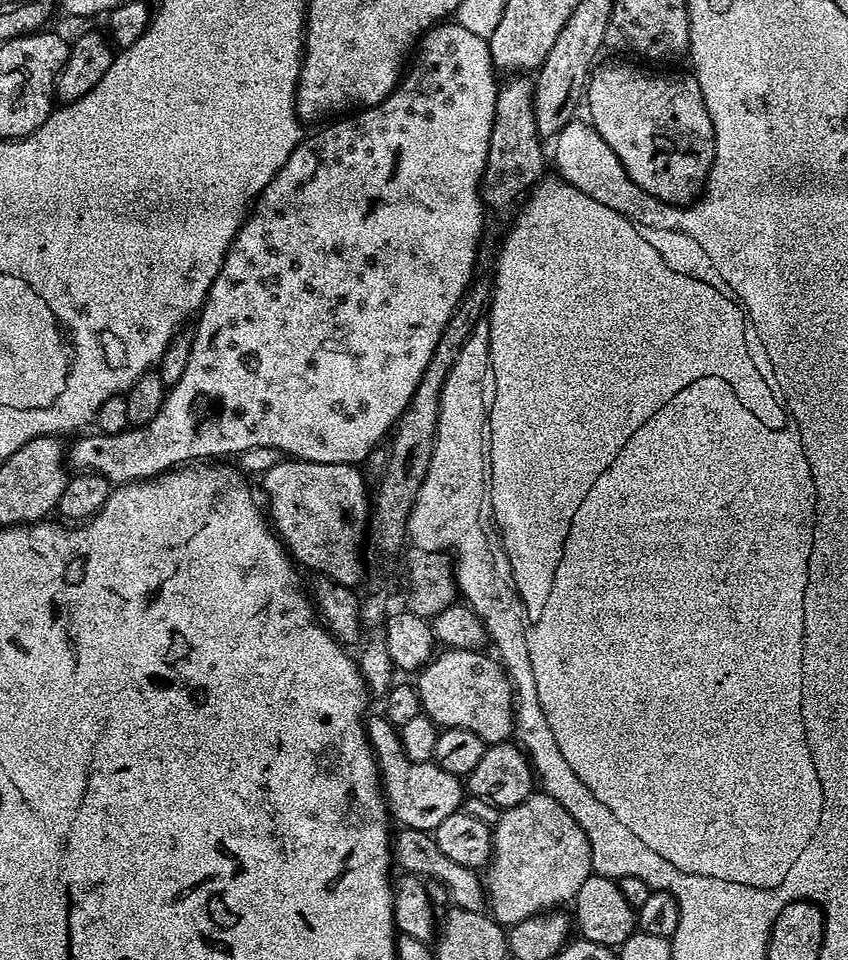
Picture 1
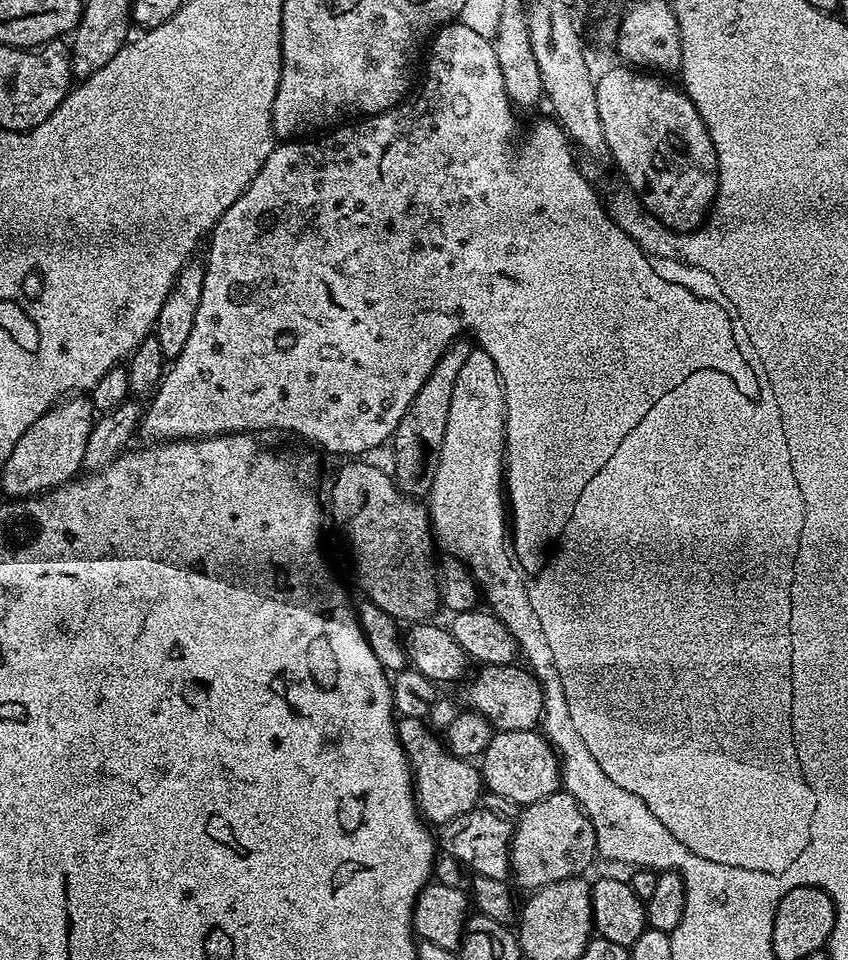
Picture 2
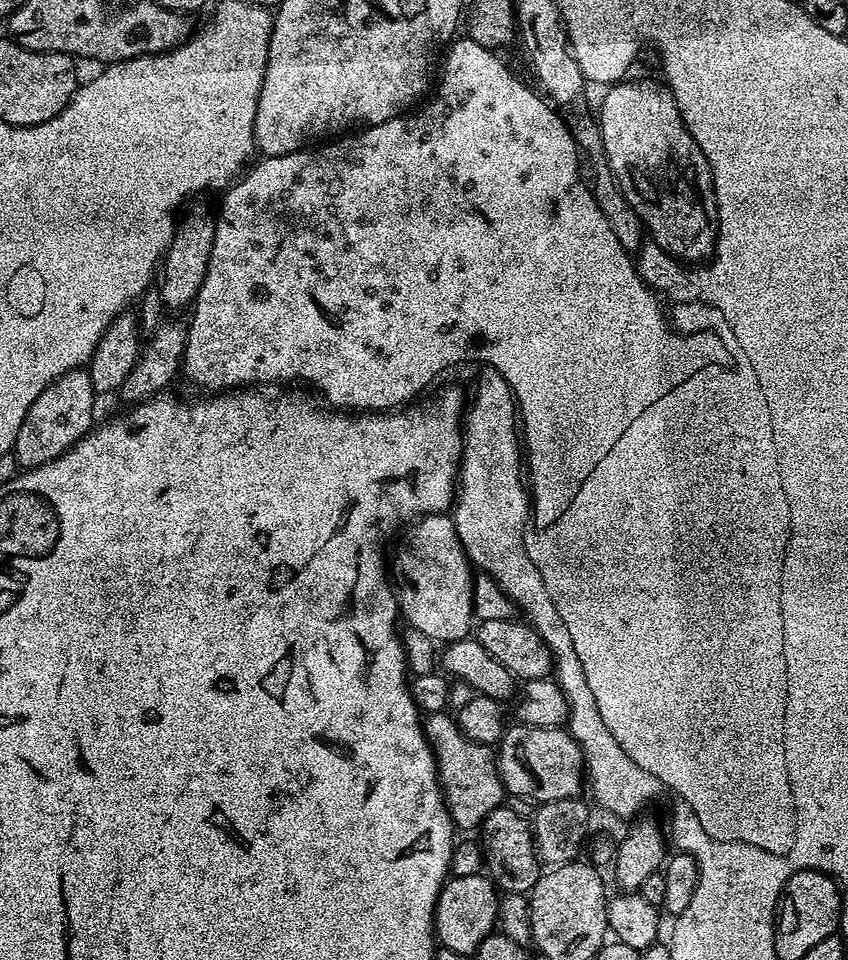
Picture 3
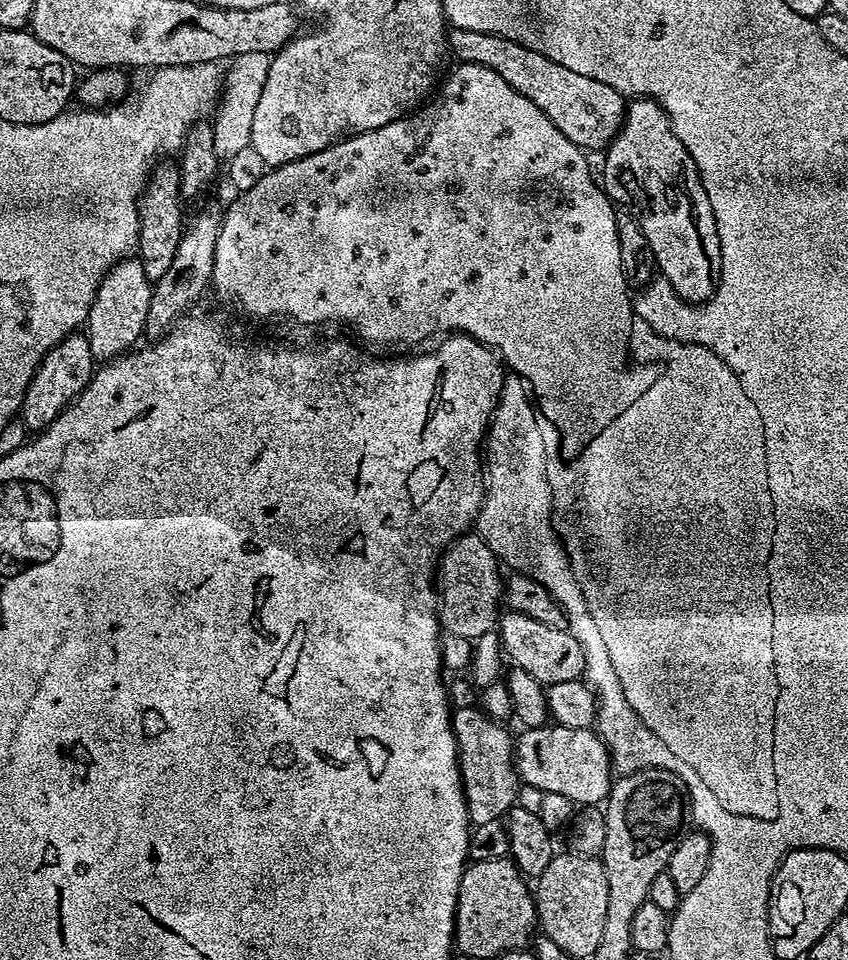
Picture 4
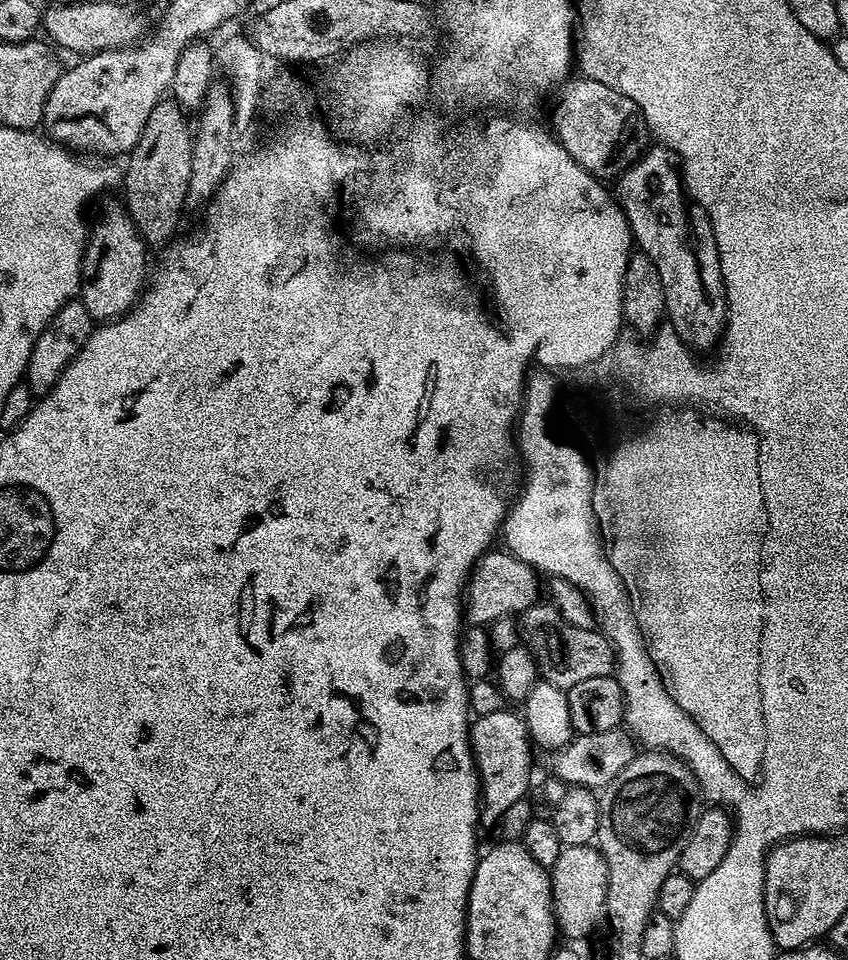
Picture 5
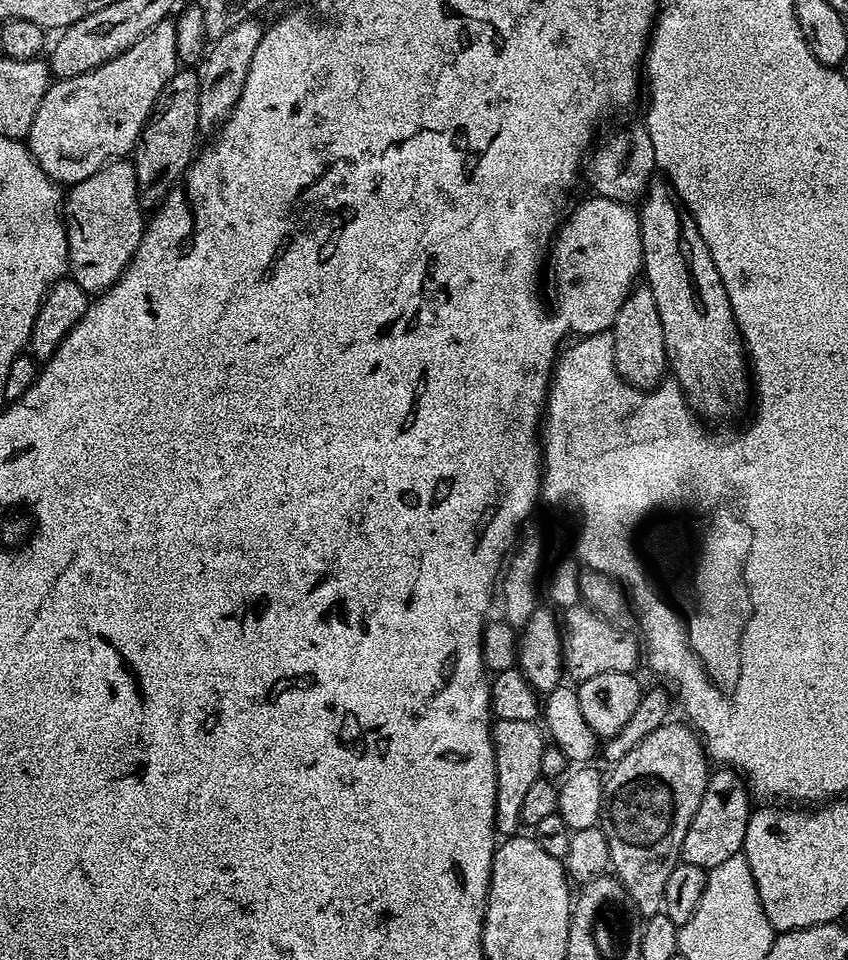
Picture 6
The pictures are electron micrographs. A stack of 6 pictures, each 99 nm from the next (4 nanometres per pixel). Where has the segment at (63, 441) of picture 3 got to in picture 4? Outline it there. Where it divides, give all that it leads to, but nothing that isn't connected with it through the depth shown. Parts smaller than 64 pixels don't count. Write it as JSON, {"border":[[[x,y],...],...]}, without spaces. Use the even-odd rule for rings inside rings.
{"border":[[[83,331],[71,332],[58,346],[54,346],[44,355],[42,362],[36,367],[30,386],[26,386],[26,394],[20,403],[19,419],[24,421],[29,433],[43,432],[62,414],[62,410],[92,380],[94,361],[90,354],[90,342]]]}

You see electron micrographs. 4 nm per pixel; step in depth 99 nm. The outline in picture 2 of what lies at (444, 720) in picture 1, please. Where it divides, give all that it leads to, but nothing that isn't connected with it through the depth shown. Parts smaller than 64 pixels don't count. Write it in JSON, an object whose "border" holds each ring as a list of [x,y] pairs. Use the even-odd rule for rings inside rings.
{"border":[[[519,663],[486,664],[477,667],[474,675],[467,681],[463,699],[468,699],[467,707],[473,712],[482,713],[491,722],[496,732],[510,730],[533,731],[544,718],[543,686],[536,675],[527,667],[519,668]]]}

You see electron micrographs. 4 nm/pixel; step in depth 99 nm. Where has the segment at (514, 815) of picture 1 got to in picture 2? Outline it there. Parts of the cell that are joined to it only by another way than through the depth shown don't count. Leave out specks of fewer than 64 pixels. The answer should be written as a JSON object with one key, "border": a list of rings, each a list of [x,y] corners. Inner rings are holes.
{"border":[[[563,790],[555,792],[538,802],[527,805],[521,812],[524,813],[521,814],[520,821],[518,819],[515,821],[512,834],[512,870],[510,876],[517,889],[535,890],[545,887],[548,883],[579,877],[586,873],[584,871],[591,866],[592,859],[597,859],[596,831],[592,825],[592,817],[584,813],[584,809],[580,807],[580,801],[573,798],[570,793]]]}

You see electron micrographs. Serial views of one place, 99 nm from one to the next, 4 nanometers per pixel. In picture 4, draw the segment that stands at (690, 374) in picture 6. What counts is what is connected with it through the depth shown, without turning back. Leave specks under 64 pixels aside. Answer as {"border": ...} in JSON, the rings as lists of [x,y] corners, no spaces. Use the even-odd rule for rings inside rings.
{"border":[[[636,98],[627,105],[624,124],[606,155],[604,195],[636,217],[667,284],[688,304],[705,304],[720,283],[720,239],[714,210],[710,210],[710,198],[706,198],[694,158],[678,142],[659,100]]]}

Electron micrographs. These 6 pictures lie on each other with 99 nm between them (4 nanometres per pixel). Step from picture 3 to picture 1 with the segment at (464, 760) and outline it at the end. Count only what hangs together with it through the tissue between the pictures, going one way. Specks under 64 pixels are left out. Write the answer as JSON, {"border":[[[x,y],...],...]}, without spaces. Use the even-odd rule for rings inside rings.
{"border":[[[383,714],[371,716],[369,715],[364,721],[364,732],[368,735],[368,744],[376,755],[376,767],[380,770],[380,782],[384,790],[384,803],[388,806],[391,819],[395,823],[397,820],[397,825],[406,828],[422,830],[429,834],[435,833],[436,828],[442,826],[442,821],[450,818],[450,814],[461,811],[463,804],[460,803],[463,802],[464,796],[466,797],[466,788],[461,777],[442,770],[442,766],[438,766],[435,762],[422,764],[414,762],[406,754],[406,750],[400,741],[400,733],[390,723],[388,717]]]}

